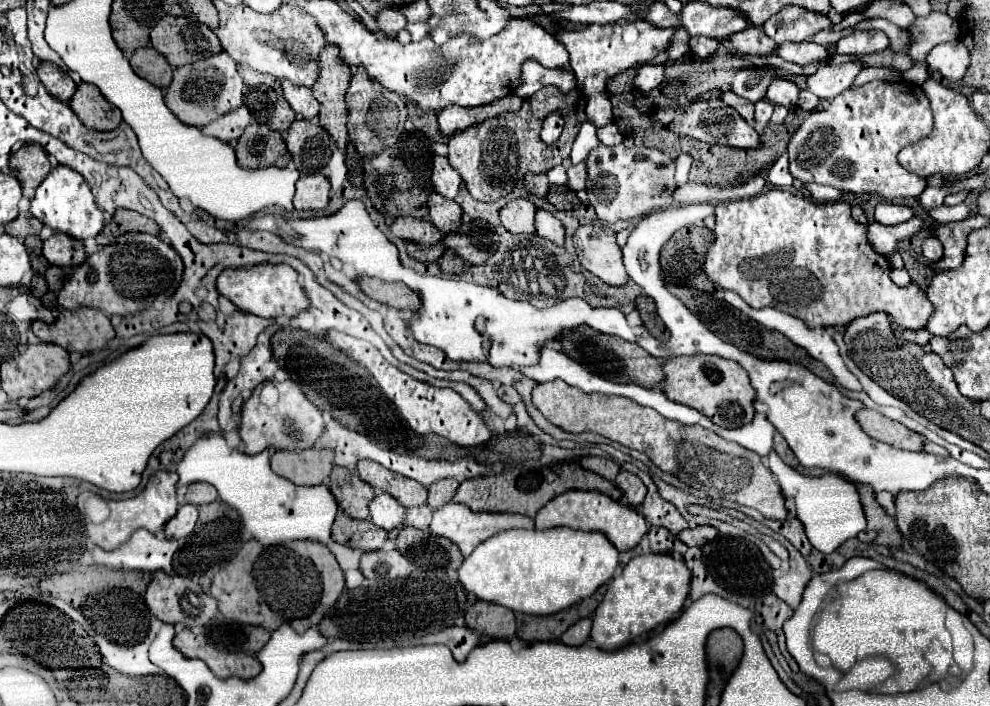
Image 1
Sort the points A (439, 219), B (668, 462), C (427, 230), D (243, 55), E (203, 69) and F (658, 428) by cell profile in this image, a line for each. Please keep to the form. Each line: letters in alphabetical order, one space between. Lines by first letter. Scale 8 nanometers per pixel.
A
B F
C
D
E

